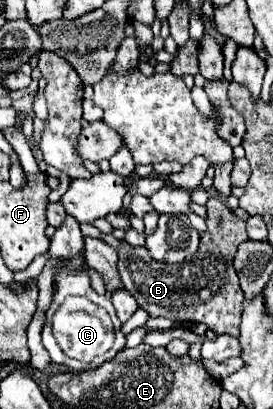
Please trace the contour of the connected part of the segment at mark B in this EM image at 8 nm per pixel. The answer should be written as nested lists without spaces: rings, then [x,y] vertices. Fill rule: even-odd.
[[[212,197],[206,203],[206,231],[202,235],[198,251],[184,259],[184,263],[168,265],[156,263],[146,247],[132,247],[126,241],[118,249],[120,279],[128,293],[134,295],[138,305],[152,317],[180,319],[186,323],[204,323],[216,335],[240,337],[240,315],[244,293],[234,269],[234,257],[240,243],[248,241],[246,223],[236,217],[222,199]]]

